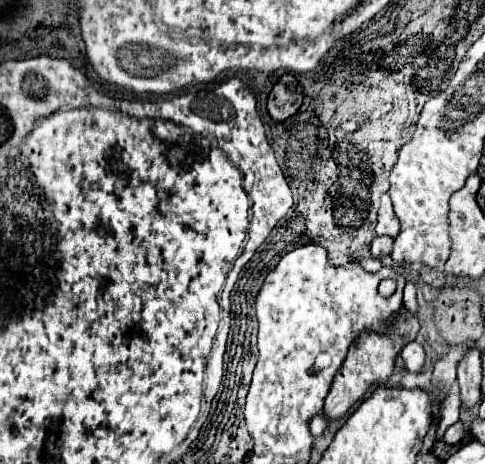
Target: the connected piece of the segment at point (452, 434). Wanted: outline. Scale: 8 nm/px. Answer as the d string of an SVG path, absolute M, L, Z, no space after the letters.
M453 423L453 425L447 429L447 433L445 433L445 443L457 445L457 443L463 441L463 437L465 437L465 427L463 427L463 423Z

